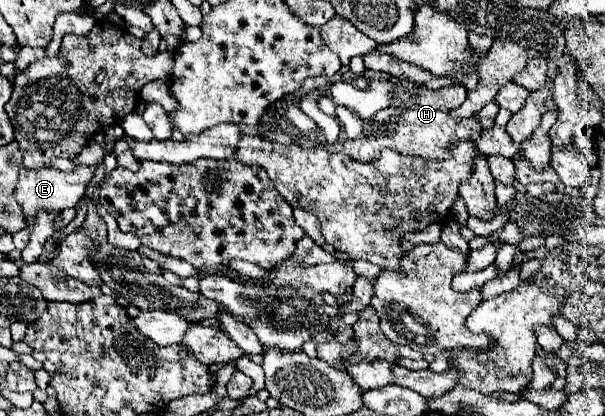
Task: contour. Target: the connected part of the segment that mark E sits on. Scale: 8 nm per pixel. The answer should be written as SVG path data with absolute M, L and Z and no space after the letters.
M96 164L92 166L76 166L72 172L62 172L56 168L34 168L28 170L22 166L20 174L18 174L18 184L16 184L16 202L22 206L22 212L26 214L26 226L34 224L36 214L40 210L52 210L52 212L62 212L66 208L74 208L84 192L86 186L90 184L90 180L96 174Z

